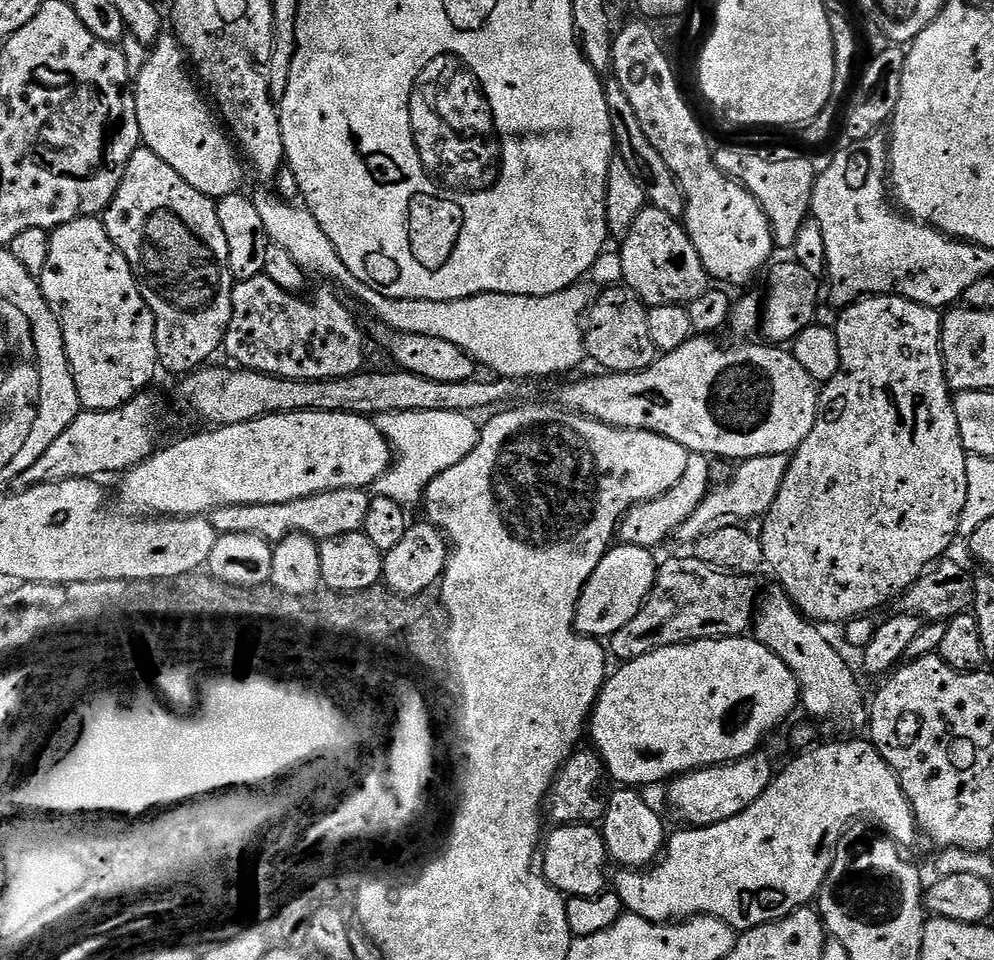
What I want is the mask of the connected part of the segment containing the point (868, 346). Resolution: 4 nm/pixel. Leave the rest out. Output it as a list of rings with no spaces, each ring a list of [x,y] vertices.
[[[870,296],[861,298],[854,304],[847,305],[840,312],[840,317],[836,323],[836,337],[838,338],[838,358],[840,365],[838,366],[838,374],[834,374],[834,378],[830,378],[823,385],[820,394],[820,413],[814,422],[814,430],[810,430],[810,434],[806,434],[806,442],[802,442],[802,446],[798,446],[795,452],[791,453],[788,469],[786,470],[786,478],[782,482],[782,486],[778,490],[778,496],[774,498],[774,506],[770,506],[768,515],[763,517],[762,524],[764,529],[759,529],[760,545],[764,551],[764,563],[767,571],[772,571],[776,575],[775,583],[784,589],[784,593],[789,596],[813,622],[824,622],[820,620],[840,620],[839,622],[847,622],[854,619],[856,616],[866,616],[875,613],[875,608],[880,608],[883,604],[888,604],[895,601],[897,598],[904,595],[904,592],[919,576],[928,569],[929,564],[933,564],[935,560],[941,559],[945,555],[944,552],[952,544],[952,539],[957,539],[960,530],[960,515],[962,514],[962,506],[966,506],[966,462],[968,461],[969,453],[964,451],[964,443],[962,442],[962,434],[958,430],[958,418],[956,417],[956,405],[954,403],[953,393],[948,386],[948,379],[944,373],[944,359],[942,358],[942,350],[940,349],[940,322],[942,316],[937,309],[927,308],[913,300],[907,300],[901,296]]]

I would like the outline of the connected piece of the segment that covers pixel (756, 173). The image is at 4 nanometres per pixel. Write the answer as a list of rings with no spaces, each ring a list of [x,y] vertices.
[[[734,142],[730,146],[733,153],[715,151],[714,159],[718,170],[722,170],[731,180],[736,180],[762,206],[772,227],[772,242],[777,249],[795,249],[798,230],[810,219],[812,195],[816,183],[812,181],[812,168],[801,160],[767,161],[766,158],[753,157],[751,150],[743,143]]]

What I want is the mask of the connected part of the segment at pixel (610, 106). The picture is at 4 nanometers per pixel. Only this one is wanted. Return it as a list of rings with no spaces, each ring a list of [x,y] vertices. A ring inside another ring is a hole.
[[[615,78],[609,79],[604,84],[604,93],[606,94],[606,110],[610,110],[610,126],[616,139],[616,152],[626,162],[626,166],[634,178],[638,178],[638,186],[642,186],[645,201],[651,207],[658,210],[666,210],[666,214],[680,218],[684,215],[684,195],[680,189],[678,178],[666,166],[662,154],[650,146],[650,138],[646,138],[642,126],[638,123],[638,114],[634,114],[634,106],[630,106],[630,98],[626,98],[626,90]]]

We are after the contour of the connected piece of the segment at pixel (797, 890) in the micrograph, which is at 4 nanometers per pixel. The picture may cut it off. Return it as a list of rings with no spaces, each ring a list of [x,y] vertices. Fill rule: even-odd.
[[[840,738],[837,744],[820,744],[801,751],[784,769],[772,777],[770,786],[742,814],[717,824],[692,826],[688,832],[667,837],[664,851],[651,870],[620,868],[614,876],[614,890],[625,909],[655,924],[683,922],[694,916],[716,916],[734,930],[747,930],[781,920],[798,908],[811,905],[832,865],[836,845],[851,820],[869,816],[885,828],[901,849],[909,850],[921,839],[910,802],[894,769],[878,754],[871,739]]]

